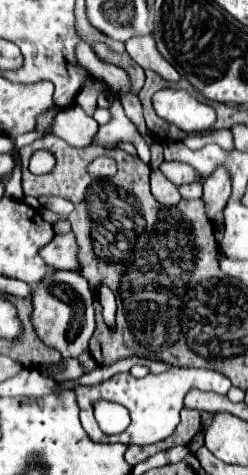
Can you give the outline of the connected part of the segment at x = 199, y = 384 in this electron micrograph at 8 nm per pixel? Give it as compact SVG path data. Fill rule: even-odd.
M170 367L168 371L160 375L146 375L144 379L136 379L130 373L118 373L110 377L108 381L102 381L98 385L80 385L76 387L78 395L78 405L80 405L80 419L84 431L90 435L92 441L98 443L138 443L138 445L148 445L148 443L158 443L160 439L166 439L178 425L178 415L184 407L184 397L190 389L198 391L214 391L226 395L230 389L230 379L218 371L212 369L196 369L196 367ZM98 399L114 401L120 405L126 405L130 411L132 423L128 429L120 435L106 435L100 431L100 427L94 421L94 411L92 403Z

